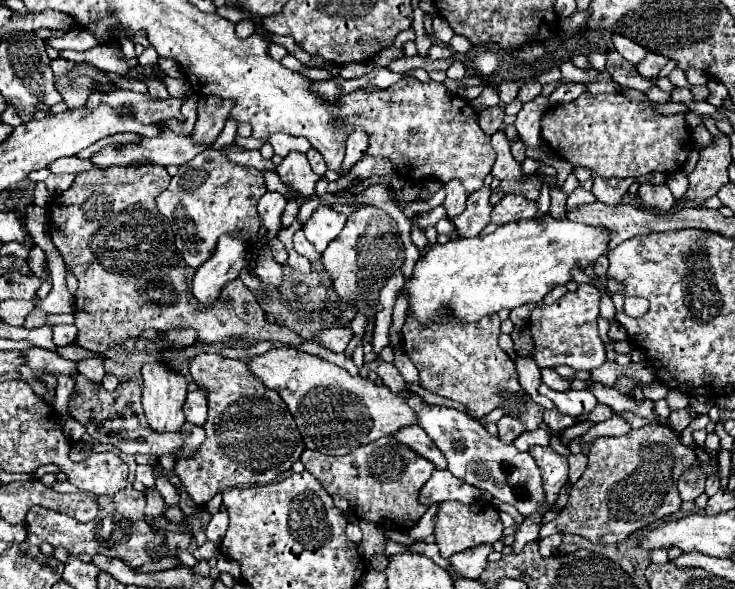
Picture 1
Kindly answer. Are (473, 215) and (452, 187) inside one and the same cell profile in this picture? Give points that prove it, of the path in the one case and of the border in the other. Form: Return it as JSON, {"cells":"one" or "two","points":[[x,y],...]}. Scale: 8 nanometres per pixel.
{"cells":"two","points":[[451,221],[456,216],[460,216],[460,214],[464,212],[464,210],[466,209],[466,200],[469,195]]}

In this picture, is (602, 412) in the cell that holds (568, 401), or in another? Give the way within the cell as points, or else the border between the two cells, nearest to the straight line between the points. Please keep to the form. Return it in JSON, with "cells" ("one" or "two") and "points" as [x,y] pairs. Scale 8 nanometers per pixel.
{"cells":"two","points":[[576,419],[582,418],[582,416],[586,416],[586,414],[592,412],[592,410],[599,403]]}

